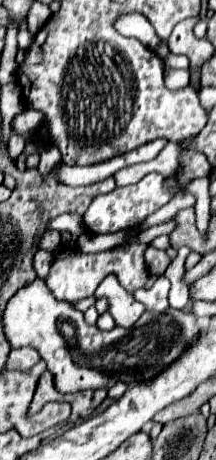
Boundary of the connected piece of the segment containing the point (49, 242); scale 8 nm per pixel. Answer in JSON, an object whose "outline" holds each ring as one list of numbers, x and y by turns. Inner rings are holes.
{"outline":[[47,230,40,240,39,248,54,252,55,248,58,248,61,244,61,233,55,230,51,232]]}

